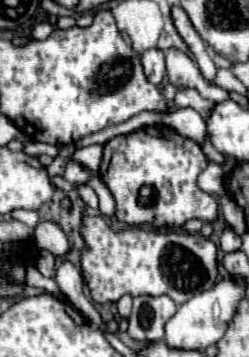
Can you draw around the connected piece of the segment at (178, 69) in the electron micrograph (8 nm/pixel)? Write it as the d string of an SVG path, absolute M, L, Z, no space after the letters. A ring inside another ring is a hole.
M170 48L166 52L166 70L168 70L168 80L170 84L178 88L196 88L204 98L214 100L214 102L224 102L228 98L228 92L218 88L216 84L208 84L200 70L196 68L194 60L176 48Z

